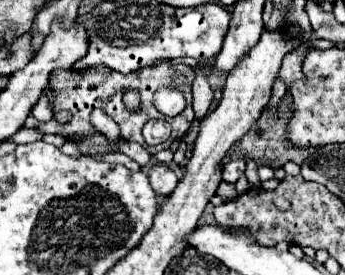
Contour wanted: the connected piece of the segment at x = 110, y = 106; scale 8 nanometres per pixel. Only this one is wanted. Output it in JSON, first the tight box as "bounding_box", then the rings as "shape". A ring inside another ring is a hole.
{"bounding_box":[38,69,194,155],"shape":[[[68,69],[68,71],[56,71],[56,73],[52,75],[52,79],[50,79],[50,87],[52,87],[54,93],[56,93],[54,113],[56,113],[56,111],[70,111],[70,113],[72,113],[72,121],[66,123],[66,125],[60,125],[60,123],[56,123],[56,119],[52,119],[52,121],[48,121],[48,123],[40,123],[38,129],[40,129],[42,133],[84,135],[84,131],[94,131],[94,127],[90,125],[90,113],[92,113],[94,107],[100,107],[100,109],[104,109],[104,111],[118,123],[118,127],[120,127],[124,139],[128,139],[128,141],[138,141],[140,145],[144,145],[144,149],[146,149],[150,155],[154,155],[154,153],[158,153],[158,151],[162,151],[162,149],[168,149],[170,143],[172,143],[174,139],[182,137],[182,135],[186,133],[186,129],[190,127],[190,123],[194,121],[194,111],[192,111],[192,107],[190,107],[190,95],[192,95],[190,89],[184,91],[184,95],[188,97],[188,107],[186,107],[186,111],[180,113],[180,115],[176,115],[176,117],[164,117],[164,119],[172,125],[172,135],[170,135],[170,139],[168,139],[166,143],[158,145],[158,147],[150,147],[150,145],[146,145],[146,141],[144,141],[144,137],[142,137],[142,127],[144,127],[144,123],[150,121],[150,119],[162,119],[162,113],[158,113],[156,107],[154,107],[154,103],[152,103],[152,95],[154,95],[154,91],[156,91],[156,85],[154,85],[154,83],[146,83],[144,79],[140,79],[138,73],[134,73],[132,79],[134,79],[134,81],[132,81],[134,87],[140,91],[140,109],[138,109],[138,113],[130,113],[130,111],[124,107],[124,103],[122,103],[122,95],[130,89],[130,75],[122,75],[122,73],[108,71],[108,69],[88,69],[88,71],[84,71],[84,73],[76,73],[76,71],[72,71],[72,69]]]}

